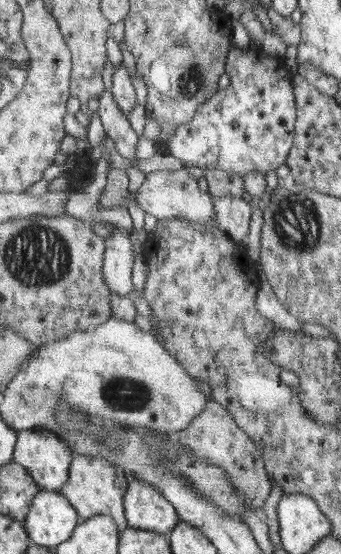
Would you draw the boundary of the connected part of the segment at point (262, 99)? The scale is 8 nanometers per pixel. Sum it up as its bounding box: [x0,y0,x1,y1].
[168,47,298,177]

